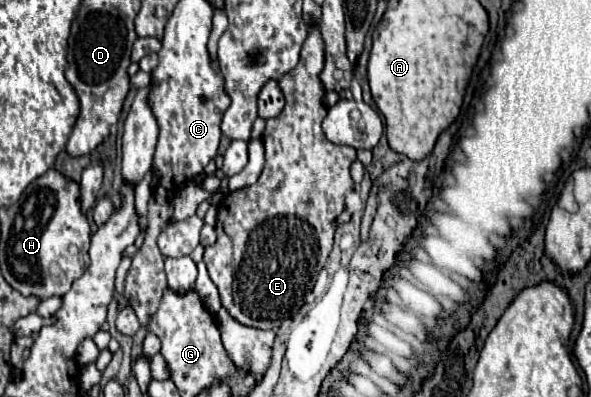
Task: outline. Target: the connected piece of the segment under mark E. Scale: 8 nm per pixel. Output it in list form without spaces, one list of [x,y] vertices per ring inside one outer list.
[[[313,21],[311,27],[309,27],[309,37],[305,39],[305,45],[303,45],[303,49],[301,49],[301,59],[299,59],[297,67],[291,69],[289,73],[285,73],[285,77],[281,77],[281,81],[279,81],[281,91],[283,91],[283,95],[285,95],[285,107],[283,107],[283,111],[281,111],[277,117],[267,119],[267,127],[265,127],[263,137],[261,137],[261,139],[263,139],[263,145],[265,145],[265,167],[263,167],[263,173],[261,173],[261,177],[257,179],[257,183],[253,183],[253,185],[249,185],[249,187],[243,187],[243,189],[239,189],[239,191],[231,191],[231,193],[227,193],[227,195],[221,199],[221,203],[217,205],[218,219],[215,225],[217,238],[213,245],[207,245],[207,247],[205,247],[205,257],[203,257],[203,261],[205,261],[205,265],[207,265],[207,271],[209,271],[209,277],[211,277],[211,281],[213,281],[213,283],[217,285],[217,289],[219,289],[223,307],[225,307],[239,323],[249,325],[249,327],[257,327],[257,329],[277,329],[277,327],[287,319],[289,313],[293,313],[293,311],[297,311],[299,307],[303,307],[305,295],[315,287],[317,273],[325,267],[327,257],[329,257],[329,253],[331,253],[331,249],[333,249],[333,237],[335,237],[335,229],[337,229],[337,223],[335,223],[335,221],[337,221],[337,217],[345,211],[345,193],[351,191],[353,185],[355,185],[353,179],[351,179],[351,173],[349,173],[351,163],[357,161],[355,149],[353,149],[353,147],[345,147],[345,145],[333,145],[333,143],[325,137],[325,133],[323,133],[323,129],[321,129],[321,123],[323,123],[325,113],[327,113],[327,107],[325,107],[325,103],[323,103],[325,89],[323,89],[323,85],[321,85],[321,79],[319,79],[321,69],[323,69],[323,65],[325,65],[325,43],[321,41],[321,31],[317,29],[317,25],[319,25],[319,23]]]

